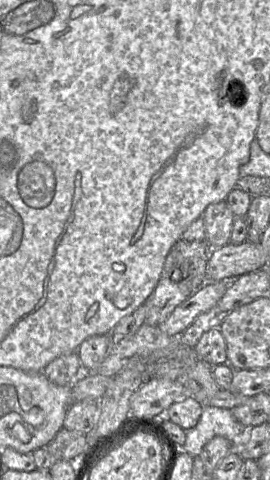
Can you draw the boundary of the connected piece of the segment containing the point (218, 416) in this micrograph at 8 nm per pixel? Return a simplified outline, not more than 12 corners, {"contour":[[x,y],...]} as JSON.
{"contour":[[204,406],[181,447],[196,457],[215,436],[231,446],[245,443],[250,429],[230,409]]}

